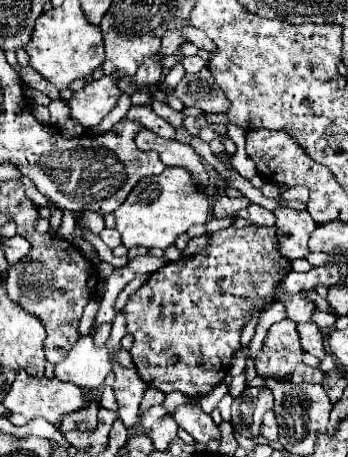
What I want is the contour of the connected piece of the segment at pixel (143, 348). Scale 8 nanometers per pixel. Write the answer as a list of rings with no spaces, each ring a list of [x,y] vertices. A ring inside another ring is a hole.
[[[245,226],[245,228],[225,228],[211,234],[211,244],[199,254],[185,260],[167,262],[163,268],[151,274],[151,278],[131,294],[127,300],[127,332],[133,334],[135,342],[131,346],[131,356],[137,366],[141,380],[165,394],[179,390],[191,398],[205,396],[227,376],[229,362],[235,352],[241,350],[239,336],[251,316],[261,312],[265,306],[283,302],[287,318],[303,324],[311,322],[317,304],[305,296],[305,292],[285,294],[279,290],[281,282],[293,270],[291,260],[281,256],[279,240],[275,240],[275,228]]]

